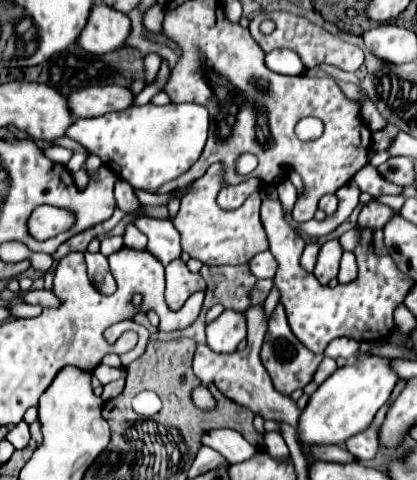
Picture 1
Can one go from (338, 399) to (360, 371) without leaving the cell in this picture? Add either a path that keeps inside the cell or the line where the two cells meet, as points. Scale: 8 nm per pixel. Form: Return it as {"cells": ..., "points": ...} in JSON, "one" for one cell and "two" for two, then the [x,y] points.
{"cells":"one","points":[[347,385]]}

